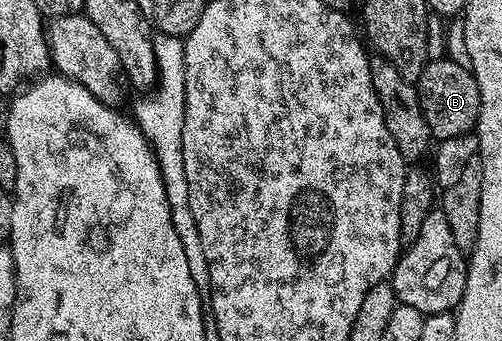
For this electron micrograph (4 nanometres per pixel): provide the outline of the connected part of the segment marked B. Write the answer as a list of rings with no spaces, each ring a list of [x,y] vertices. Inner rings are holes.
[[[450,56],[427,61],[417,83],[418,103],[428,120],[428,128],[435,139],[464,136],[477,127],[480,116],[480,88],[469,65],[453,62]]]

